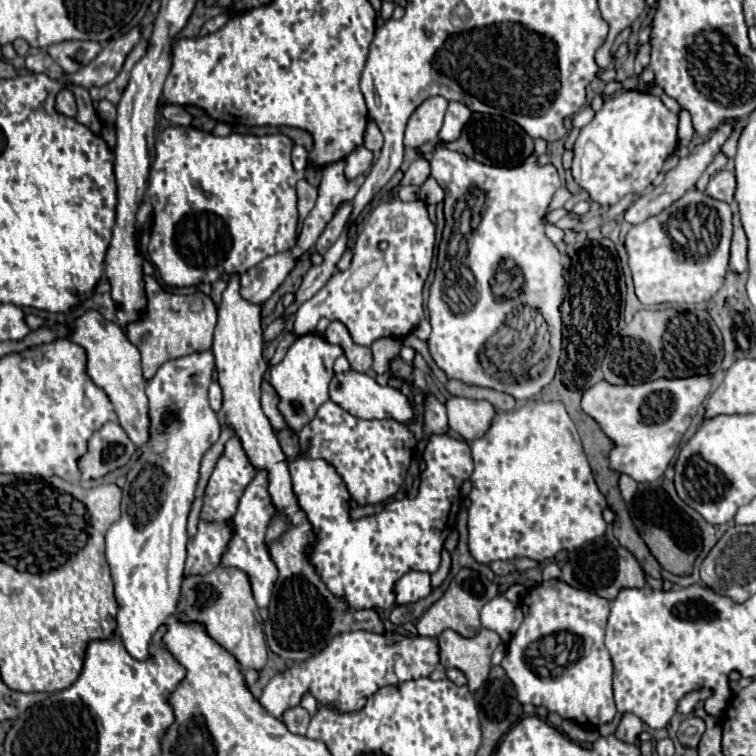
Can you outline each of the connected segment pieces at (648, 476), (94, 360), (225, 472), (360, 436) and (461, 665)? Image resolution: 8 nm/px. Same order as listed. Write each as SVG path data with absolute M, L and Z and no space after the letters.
M693 376L677 380L653 380L637 386L611 388L605 380L589 388L583 396L583 410L599 422L603 432L615 442L611 468L631 476L637 482L653 482L663 476L673 460L679 442L689 428L695 412L711 390L711 376Z
M87 310L69 326L71 342L79 344L87 354L87 376L107 392L121 428L131 438L135 446L147 442L147 396L145 396L145 378L141 374L141 356L139 350L127 340L121 326L105 320L97 310Z
M237 436L227 440L221 458L217 460L213 474L207 482L205 494L203 494L203 508L199 516L199 528L197 534L187 542L187 564L185 564L185 578L195 576L195 574L209 574L215 570L221 562L223 552L227 550L231 538L233 538L233 516L237 512L239 498L247 484L255 478L257 468L249 462L241 442Z
M331 400L317 410L313 422L297 432L297 436L301 446L309 450L311 458L325 458L337 468L353 500L361 506L379 504L401 488L417 444L405 424L395 420L361 420Z
M483 628L477 636L463 638L453 630L445 630L437 640L441 646L441 664L463 670L469 690L479 690L491 670L491 654L501 642L499 634Z

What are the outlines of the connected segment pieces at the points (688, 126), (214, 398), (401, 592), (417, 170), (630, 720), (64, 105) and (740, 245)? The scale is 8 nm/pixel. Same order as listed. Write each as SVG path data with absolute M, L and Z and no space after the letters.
M681 108L679 112L679 142L681 144L689 144L689 140L693 138L693 124L691 124L691 116L687 110Z
M213 382L211 386L209 386L209 402L211 402L211 408L217 412L219 408L221 408L221 386L219 386L219 382Z
M407 572L395 584L397 604L413 604L431 594L431 576L427 572Z
M419 156L419 158L409 166L409 170L405 172L405 176L403 176L403 182L401 182L401 184L421 186L427 178L429 178L429 162L427 162L427 158L425 158L425 156Z
M623 714L623 720L621 720L615 736L617 736L621 742L633 744L633 742L639 738L639 734L641 734L641 724L643 724L643 722L641 722L637 716L633 716L633 714Z
M61 90L57 94L57 112L65 114L65 116L75 116L77 114L77 106L75 106L75 96L71 94L71 90Z
M737 214L733 216L733 242L731 242L729 266L735 274L743 274L747 270L747 238Z

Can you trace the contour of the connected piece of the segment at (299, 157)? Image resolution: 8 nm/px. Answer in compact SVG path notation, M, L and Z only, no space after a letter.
M293 146L291 160L293 160L293 168L295 168L297 172L303 172L305 166L307 166L307 150L305 150L303 146Z

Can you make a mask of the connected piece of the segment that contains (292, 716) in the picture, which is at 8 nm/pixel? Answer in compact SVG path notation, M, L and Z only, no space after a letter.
M295 706L291 710L287 710L281 718L285 722L285 726L293 732L293 734L305 734L307 726L309 726L309 720L311 716L307 714L307 710L303 710L301 706Z

